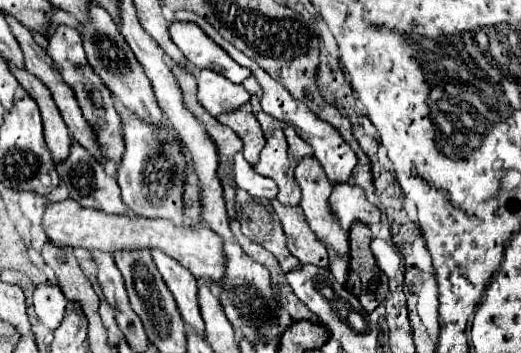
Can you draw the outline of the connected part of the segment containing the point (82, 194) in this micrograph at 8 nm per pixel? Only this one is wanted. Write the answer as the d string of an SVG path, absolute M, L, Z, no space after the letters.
M71 140L71 148L69 148L67 160L63 160L61 164L57 164L55 168L57 168L57 174L59 174L61 182L69 190L69 198L77 200L81 206L103 210L107 214L127 214L129 212L123 206L123 200L121 200L119 186L117 186L115 178L107 176L105 168L95 158L91 158L91 154L87 150L83 150L83 146L79 146L79 142Z

